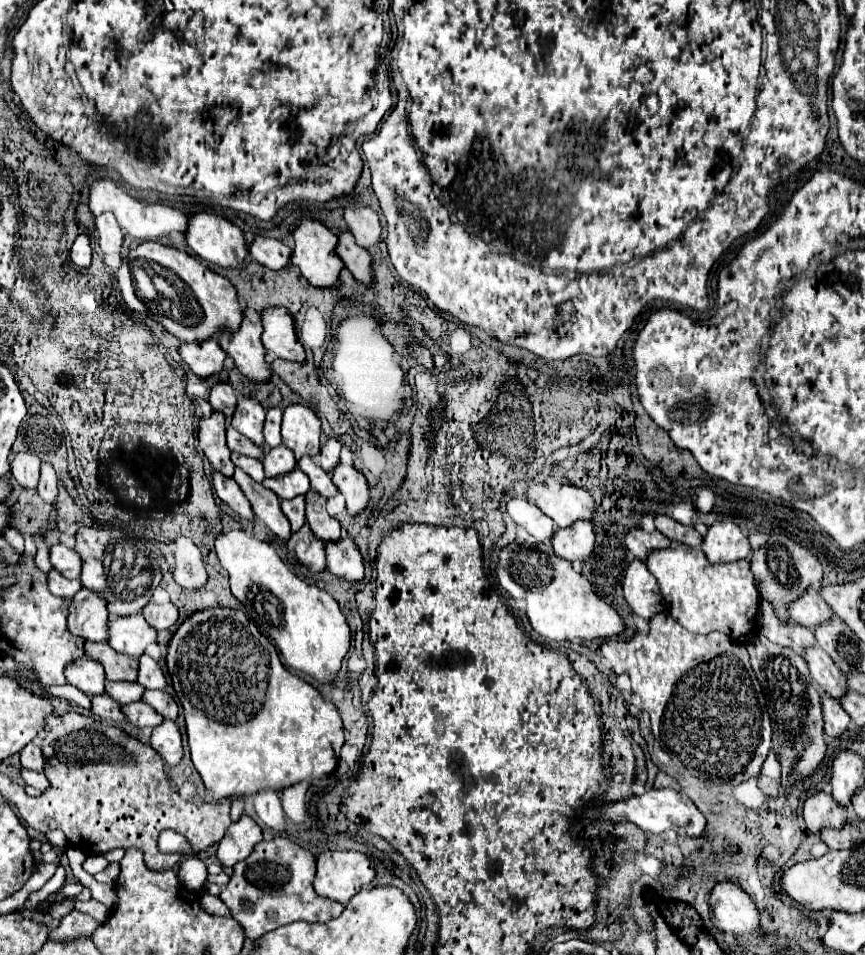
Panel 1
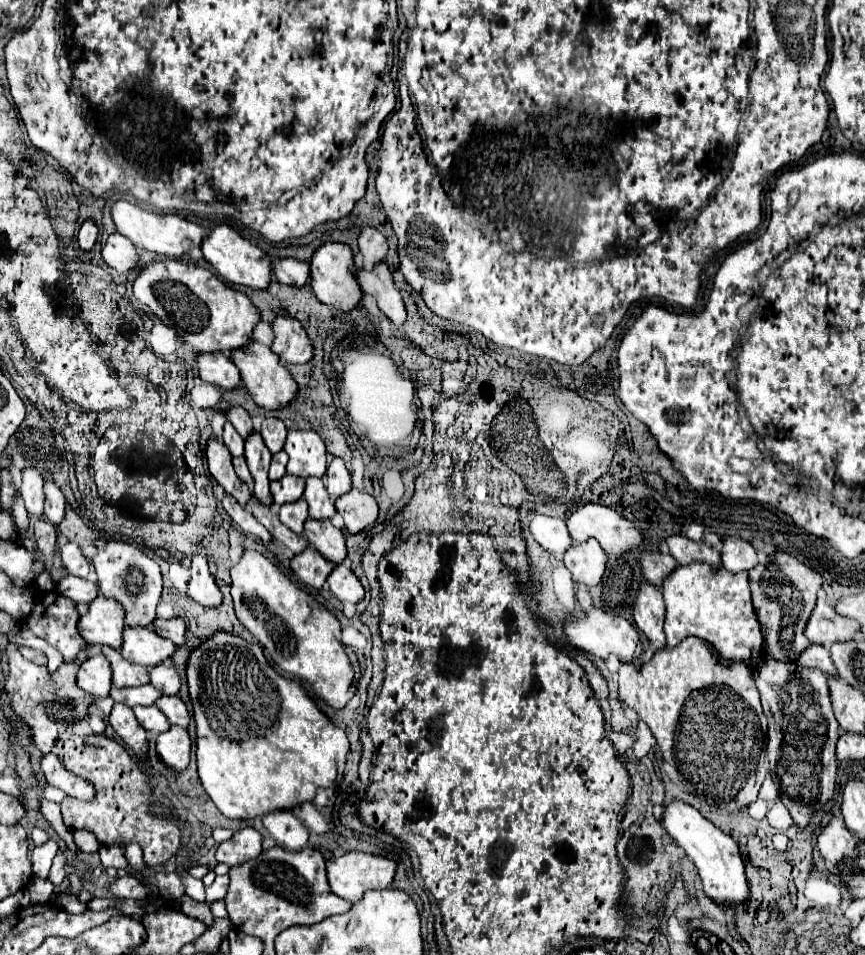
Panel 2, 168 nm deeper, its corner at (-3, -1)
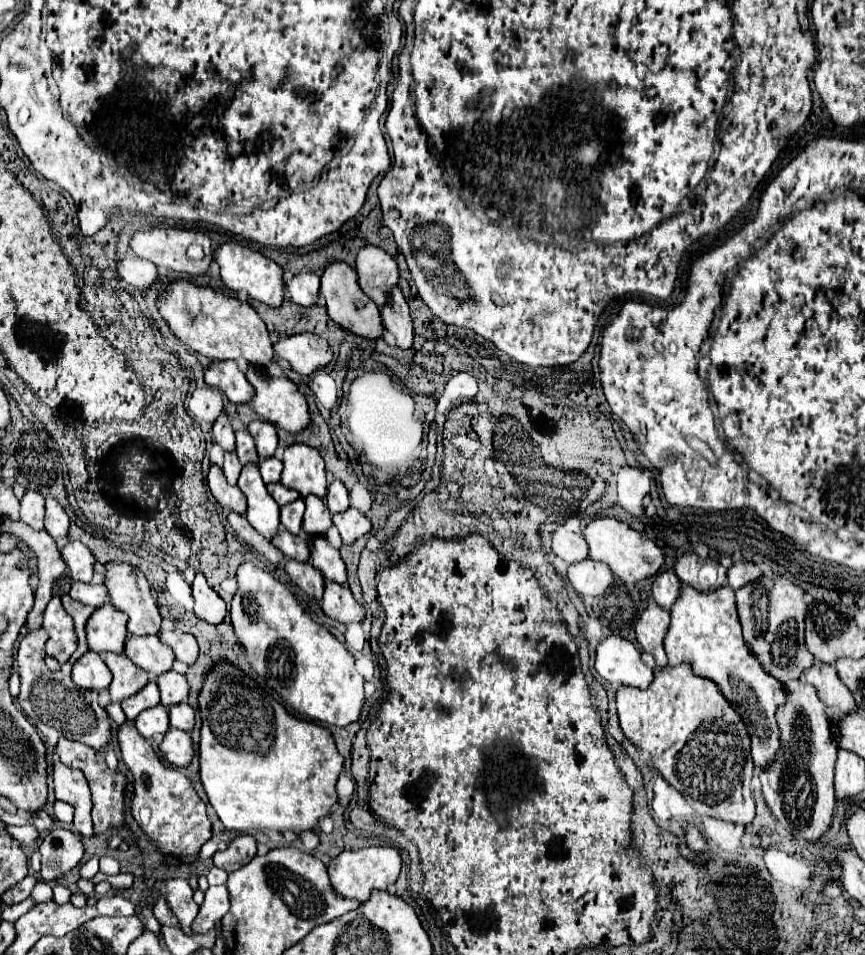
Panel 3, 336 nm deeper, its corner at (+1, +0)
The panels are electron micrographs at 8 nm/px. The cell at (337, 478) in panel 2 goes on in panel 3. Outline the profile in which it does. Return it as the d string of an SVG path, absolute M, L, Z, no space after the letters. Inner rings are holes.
M334 480L328 486L328 494L326 494L326 506L330 510L330 514L338 514L338 512L346 512L350 506L348 500L348 490L344 488L344 484L340 480Z

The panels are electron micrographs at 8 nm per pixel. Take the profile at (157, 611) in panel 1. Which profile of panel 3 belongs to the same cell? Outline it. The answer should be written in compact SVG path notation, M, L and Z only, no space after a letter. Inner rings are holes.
M160 632L158 638L174 650L176 660L184 662L186 666L192 666L196 662L196 658L198 658L198 644L196 644L196 638L192 634Z

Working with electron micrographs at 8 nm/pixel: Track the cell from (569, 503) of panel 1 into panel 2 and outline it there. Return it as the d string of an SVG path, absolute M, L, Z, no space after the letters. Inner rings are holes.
M584 503L566 515L566 525L574 541L594 537L608 555L622 555L642 543L640 531L618 515L612 507L598 503Z

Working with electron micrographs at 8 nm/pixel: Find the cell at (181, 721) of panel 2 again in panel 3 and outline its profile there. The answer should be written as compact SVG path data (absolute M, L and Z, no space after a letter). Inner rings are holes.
M180 702L176 706L170 706L168 714L170 714L170 726L172 728L180 728L180 730L188 730L188 732L194 728L196 714L188 702Z

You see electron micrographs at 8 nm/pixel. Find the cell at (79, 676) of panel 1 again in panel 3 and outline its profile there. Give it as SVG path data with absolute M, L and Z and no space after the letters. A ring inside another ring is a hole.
M88 650L88 652L74 664L72 680L74 680L78 686L86 688L86 690L90 690L90 688L102 690L102 688L108 688L112 676L110 676L108 666L104 664L104 660L102 660L96 652Z

